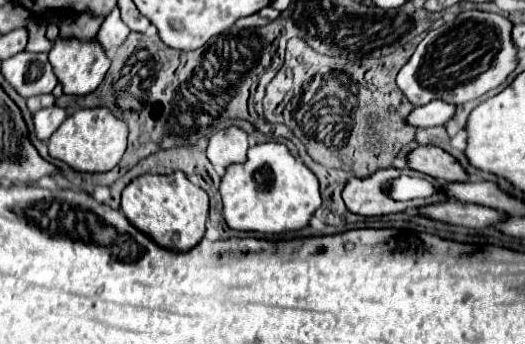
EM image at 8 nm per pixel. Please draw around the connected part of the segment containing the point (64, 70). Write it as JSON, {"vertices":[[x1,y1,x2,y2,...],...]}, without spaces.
{"vertices":[[48,27,46,35,52,41,52,51,48,57,50,57,50,63,54,67,58,81,64,85,64,93,86,95,86,93,94,91,110,67,110,59,104,55,102,45,98,45,98,39,92,37,88,41,82,41,78,37,62,37,58,27]]}

